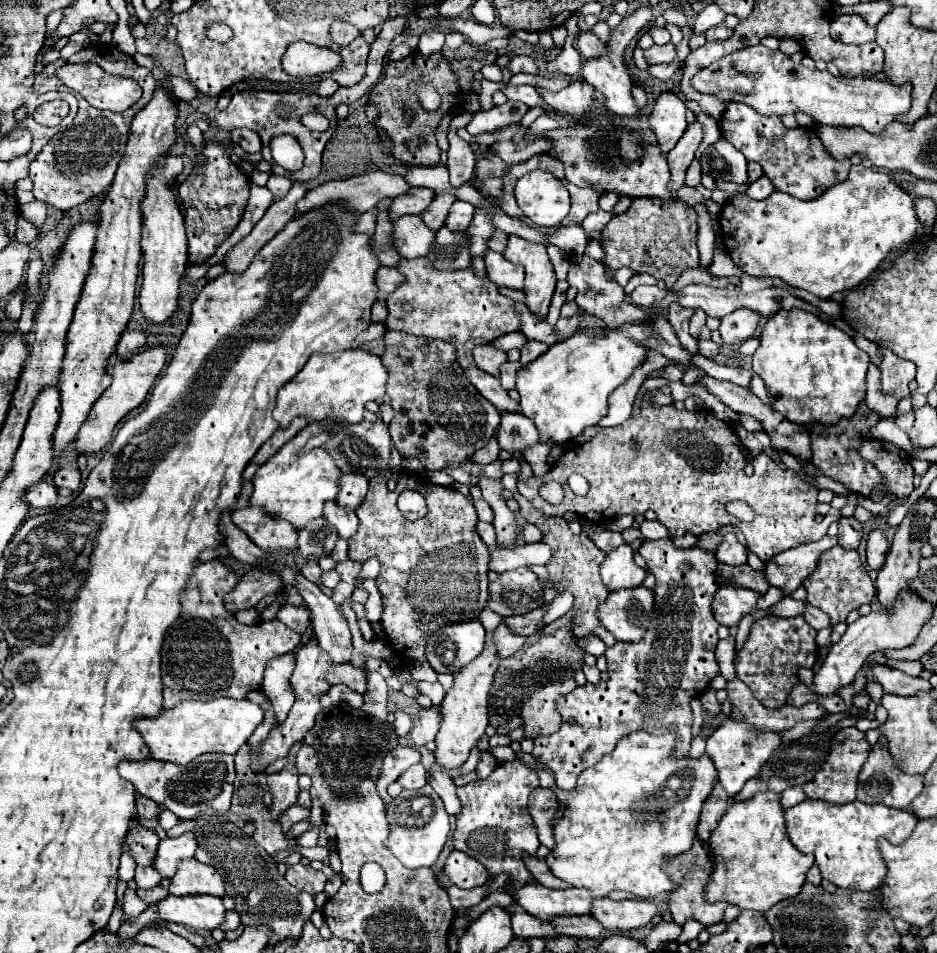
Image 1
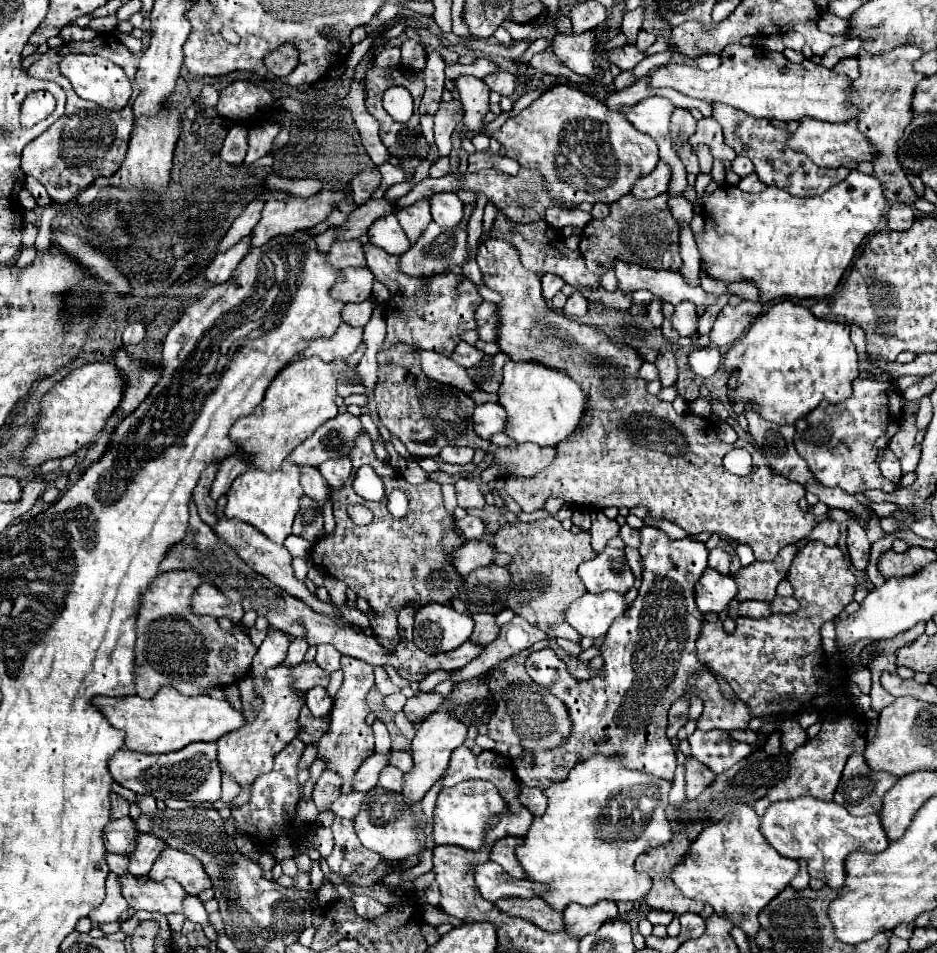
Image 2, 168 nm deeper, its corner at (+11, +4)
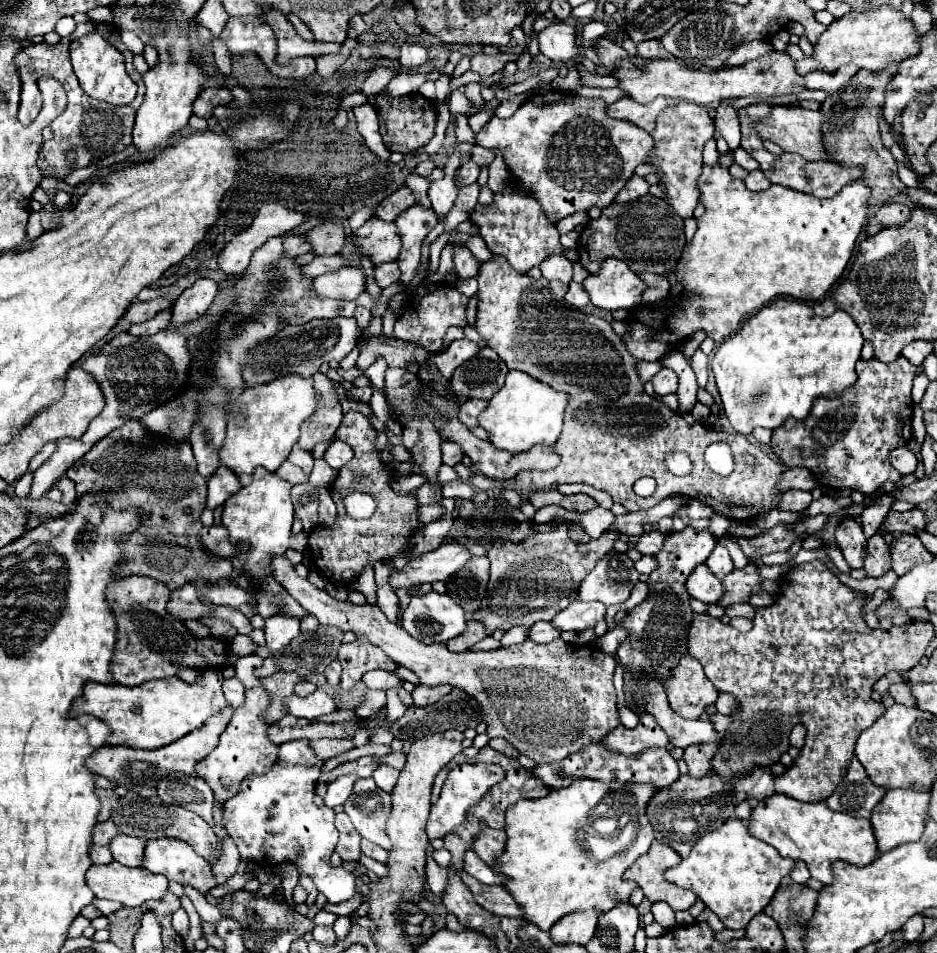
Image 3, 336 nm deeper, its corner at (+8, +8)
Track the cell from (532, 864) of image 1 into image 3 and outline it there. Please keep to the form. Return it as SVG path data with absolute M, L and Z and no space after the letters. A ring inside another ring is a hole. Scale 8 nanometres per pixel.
M483 827L483 829L481 829L481 835L479 835L477 841L471 845L471 849L473 849L487 865L495 865L497 857L503 855L503 851L505 851L505 843L507 843L505 831L495 831L495 829Z

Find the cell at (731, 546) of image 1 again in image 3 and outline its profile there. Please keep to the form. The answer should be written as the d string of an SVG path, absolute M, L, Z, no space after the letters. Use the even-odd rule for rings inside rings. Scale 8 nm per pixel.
M717 545L715 549L713 549L713 553L709 555L709 559L707 559L707 563L705 563L715 575L719 575L719 579L723 579L725 575L729 575L729 571L733 569L733 561L731 561L731 557L729 557L729 551L725 549L725 547L721 547L721 545Z

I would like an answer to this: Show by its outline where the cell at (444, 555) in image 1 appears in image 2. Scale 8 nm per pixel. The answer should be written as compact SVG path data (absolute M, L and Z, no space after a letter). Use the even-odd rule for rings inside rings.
M362 431L356 437L350 455L362 455L360 463L370 463L374 471L380 477L384 477L384 487L388 493L392 489L404 491L410 505L408 513L402 519L392 519L390 511L386 509L386 499L374 503L364 501L354 493L352 483L346 481L340 489L332 491L336 529L328 537L316 541L310 553L312 563L326 575L344 581L358 597L366 599L376 613L400 611L406 603L414 603L416 609L428 601L450 603L450 599L456 595L462 583L462 577L456 575L452 567L448 567L448 551L452 551L452 547L460 547L464 539L452 529L452 521L448 519L448 513L442 503L440 485L410 485L404 481L402 475L396 475L396 471L390 465L384 465L372 457L370 461L366 461L366 455L376 455L372 439L366 431ZM348 503L366 505L374 513L374 521L364 527L354 525L346 513Z

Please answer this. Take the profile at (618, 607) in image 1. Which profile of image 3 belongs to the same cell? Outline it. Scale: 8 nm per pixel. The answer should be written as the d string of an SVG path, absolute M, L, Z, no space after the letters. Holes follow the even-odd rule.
M575 601L567 609L559 611L551 621L561 631L585 631L605 619L605 605L599 601Z

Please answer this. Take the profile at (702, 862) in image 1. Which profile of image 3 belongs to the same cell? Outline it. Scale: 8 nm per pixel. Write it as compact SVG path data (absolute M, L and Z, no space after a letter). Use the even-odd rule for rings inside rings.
M653 841L651 849L645 855L641 855L625 871L625 879L635 881L651 903L665 901L671 905L673 911L689 909L697 901L693 891L675 887L673 883L667 883L667 879L665 879L665 871L669 867L677 865L679 861L681 861L681 855L673 847Z

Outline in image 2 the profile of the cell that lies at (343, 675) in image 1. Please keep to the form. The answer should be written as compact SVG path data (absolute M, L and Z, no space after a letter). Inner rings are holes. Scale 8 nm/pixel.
M302 661L300 665L294 667L294 689L306 693L308 689L320 685L320 687L326 687L330 683L330 675L326 671L320 671L320 667L312 661Z

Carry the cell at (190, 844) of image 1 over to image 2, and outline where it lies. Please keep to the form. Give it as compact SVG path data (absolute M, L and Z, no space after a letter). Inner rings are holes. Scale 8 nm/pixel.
M138 835L136 849L128 857L128 873L136 877L148 875L148 871L152 869L152 863L156 861L162 849L164 849L164 843L160 843L160 839L156 839L154 835Z

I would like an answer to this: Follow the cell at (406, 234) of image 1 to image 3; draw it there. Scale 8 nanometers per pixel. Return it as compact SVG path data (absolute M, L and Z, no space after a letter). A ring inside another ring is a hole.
M371 217L369 221L365 221L365 225L355 231L353 241L357 243L359 251L367 255L375 265L395 261L401 251L401 239L395 223L387 223L379 217Z

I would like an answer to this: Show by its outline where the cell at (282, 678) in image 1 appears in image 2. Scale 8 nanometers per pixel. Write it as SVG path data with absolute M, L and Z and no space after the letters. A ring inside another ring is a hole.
M270 629L264 643L258 647L256 655L254 655L254 663L252 663L252 671L256 673L264 673L270 667L278 667L288 653L288 645L290 645L290 637L278 629Z

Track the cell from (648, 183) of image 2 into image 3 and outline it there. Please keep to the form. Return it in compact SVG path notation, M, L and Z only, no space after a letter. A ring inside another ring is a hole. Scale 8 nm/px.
M633 175L633 177L627 181L627 185L623 187L623 191L619 191L619 195L615 197L615 201L619 201L619 203L635 201L635 199L639 199L639 197L647 195L647 193L649 193L649 187L651 187L651 185L647 183L647 179L645 179L645 177Z

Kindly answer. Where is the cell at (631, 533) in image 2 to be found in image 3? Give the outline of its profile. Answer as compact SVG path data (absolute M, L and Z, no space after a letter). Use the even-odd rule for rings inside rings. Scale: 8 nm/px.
M645 531L643 535L637 537L637 543L633 543L633 547L641 553L641 555L655 555L655 551L661 549L663 545L663 533L661 531Z

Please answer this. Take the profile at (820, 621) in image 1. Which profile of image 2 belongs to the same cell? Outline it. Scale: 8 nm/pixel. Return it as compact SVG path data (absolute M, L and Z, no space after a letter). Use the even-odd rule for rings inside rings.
M776 595L770 601L770 609L774 613L794 613L794 611L798 611L798 601L794 597L778 597Z

